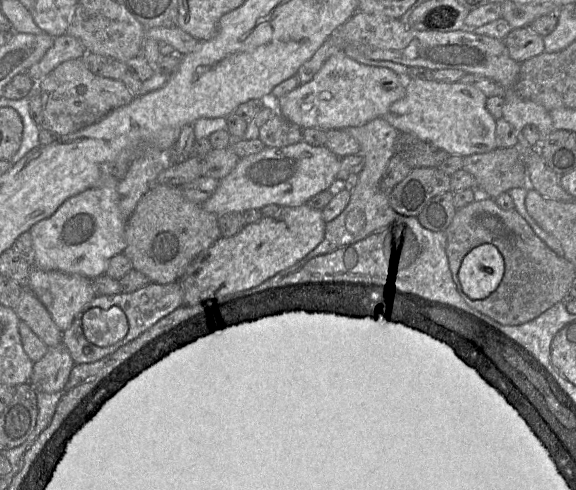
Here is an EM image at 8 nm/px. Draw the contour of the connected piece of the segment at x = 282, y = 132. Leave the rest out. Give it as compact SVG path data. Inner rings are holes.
M275 113L259 128L259 138L266 147L286 147L302 140L302 128Z

